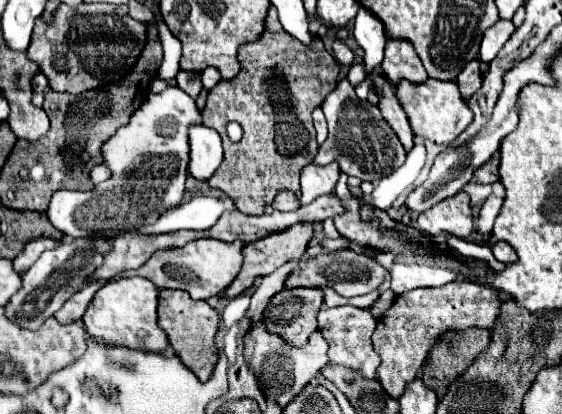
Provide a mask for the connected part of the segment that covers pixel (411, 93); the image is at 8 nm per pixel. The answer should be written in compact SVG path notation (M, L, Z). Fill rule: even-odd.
M429 79L423 85L407 85L407 81L403 81L403 85L399 85L399 89L395 89L403 109L407 111L409 123L415 131L415 135L429 139L433 143L441 143L441 145L451 145L451 141L473 121L473 113L467 107L467 101L463 101L455 81L439 81L435 83L435 79Z

